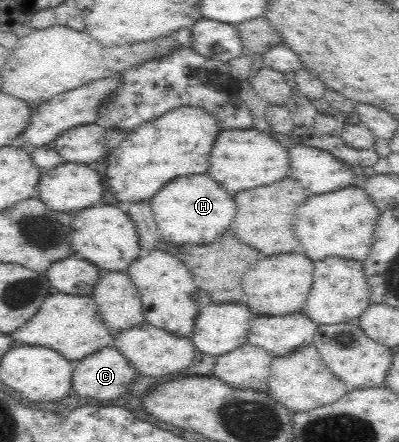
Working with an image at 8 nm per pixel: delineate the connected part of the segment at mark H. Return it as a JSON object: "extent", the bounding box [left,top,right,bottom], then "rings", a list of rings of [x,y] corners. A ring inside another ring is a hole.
{"extent":[151,174,235,244],"rings":[[[207,174],[175,178],[167,186],[163,186],[163,190],[159,190],[159,194],[151,200],[151,208],[161,238],[177,244],[209,244],[219,238],[235,218],[233,198]]]}

